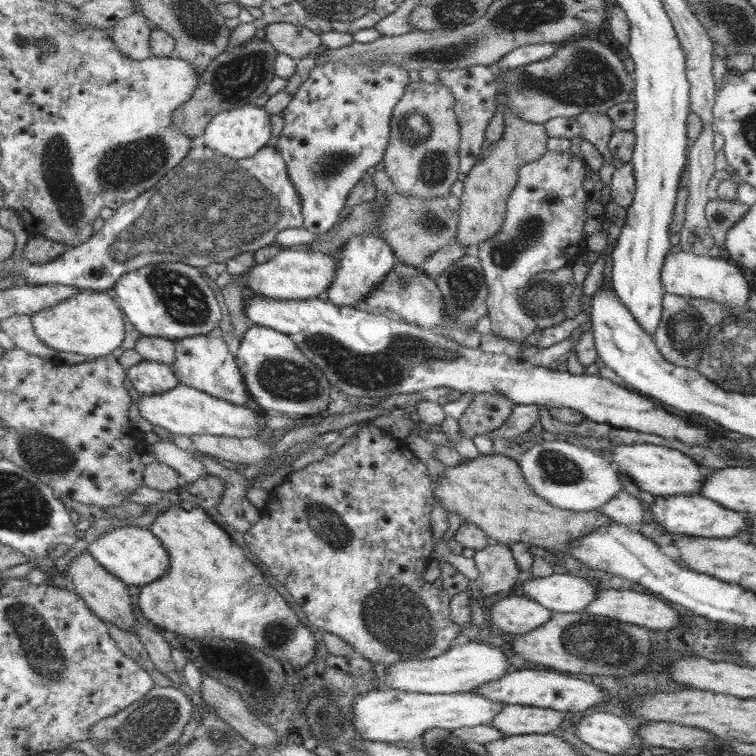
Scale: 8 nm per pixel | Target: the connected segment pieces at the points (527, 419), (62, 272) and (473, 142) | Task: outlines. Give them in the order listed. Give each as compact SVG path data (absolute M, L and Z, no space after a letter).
M513 404L513 410L508 420L486 435L491 441L495 438L511 440L515 436L532 430L534 424L539 422L538 414L537 404Z
M198 143L192 147L192 150L188 152L188 156L178 166L174 166L164 178L160 178L160 182L156 183L156 186L146 189L146 192L140 194L140 197L136 197L134 201L124 203L123 206L120 206L120 209L114 210L113 216L108 221L104 222L102 229L95 232L86 242L66 249L58 258L46 262L44 265L28 263L21 269L21 275L24 276L24 285L22 287L36 288L36 286L58 284L76 287L76 289L84 291L89 289L90 291L109 293L116 285L116 282L128 272L138 270L150 264L157 264L158 262L178 262L180 260L196 267L196 269L204 267L208 277L215 281L219 275L228 270L226 262L229 258L236 256L240 252L254 253L259 248L274 243L277 232L302 227L304 226L305 218L302 211L302 199L300 199L300 195L296 193L296 188L290 182L288 171L286 171L286 163L284 163L282 155L276 151L276 148L265 147L250 158L236 160L216 153L214 150Z
M484 65L438 71L438 82L447 86L455 98L453 109L460 128L459 173L464 175L468 175L468 172L472 170L480 157L483 150L482 144L485 140L486 127L490 119L497 113L498 106L495 101L497 85L494 73L492 67Z

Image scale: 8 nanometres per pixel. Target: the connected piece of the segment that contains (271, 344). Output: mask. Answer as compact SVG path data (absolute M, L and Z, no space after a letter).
M251 324L240 342L234 355L251 403L258 405L268 415L293 417L320 413L328 408L333 386L289 336Z

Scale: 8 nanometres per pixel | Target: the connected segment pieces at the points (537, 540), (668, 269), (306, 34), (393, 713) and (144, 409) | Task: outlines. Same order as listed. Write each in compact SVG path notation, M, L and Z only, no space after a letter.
M480 454L474 459L464 458L456 466L445 466L445 471L439 476L434 487L434 498L442 503L448 513L458 514L463 522L479 526L490 538L494 538L500 544L511 547L515 542L525 542L528 546L538 546L553 552L556 558L566 553L562 548L565 548L571 540L590 534L595 526L608 526L613 523L613 520L598 510L574 512L548 504L531 489L531 486L528 486L517 461L505 455Z
M683 250L676 253L669 251L662 270L660 270L660 282L665 292L689 298L713 300L729 306L730 314L737 316L741 316L747 309L748 297L752 291L742 272L725 261L723 255L718 257L696 256Z
M272 23L264 28L265 40L282 54L288 54L296 61L316 51L321 44L319 34L302 25Z
M370 690L354 697L353 726L364 740L380 742L417 742L421 734L428 729L441 728L454 730L456 728L490 725L495 716L503 709L500 702L492 702L482 694L474 692L455 694L420 694L404 692L404 690L379 691Z
M178 384L162 394L139 393L140 416L151 425L160 426L171 434L188 437L193 434L207 434L215 437L250 438L264 436L267 432L262 422L265 416L256 416L257 413L248 410L248 405L236 405L221 398L214 398L211 394L191 386Z

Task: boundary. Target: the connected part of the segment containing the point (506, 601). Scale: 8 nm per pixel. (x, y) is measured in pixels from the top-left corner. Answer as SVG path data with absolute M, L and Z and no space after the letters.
M512 594L509 597L498 597L493 603L490 616L492 623L497 626L502 632L510 635L518 636L524 633L528 633L546 623L553 612L544 608L541 604L538 604L535 600L532 600L526 595Z

